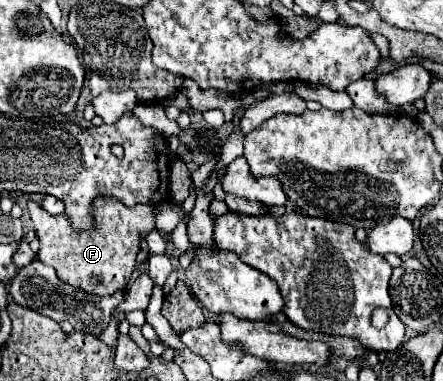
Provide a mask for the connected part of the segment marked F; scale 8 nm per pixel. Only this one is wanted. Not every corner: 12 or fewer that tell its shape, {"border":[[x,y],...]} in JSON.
{"border":[[91,203],[93,225],[29,205],[37,257],[73,287],[111,295],[133,275],[149,205]]}

